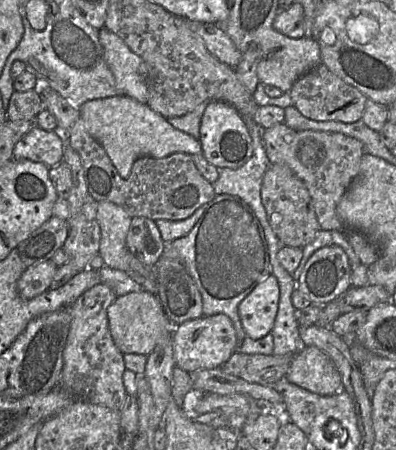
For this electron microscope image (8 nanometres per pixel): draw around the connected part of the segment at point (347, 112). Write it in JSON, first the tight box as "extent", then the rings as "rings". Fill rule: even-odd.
{"extent":[288,64,367,123],"rings":[[[320,64],[297,79],[288,91],[292,106],[306,118],[316,121],[353,123],[363,116],[367,97]]]}

